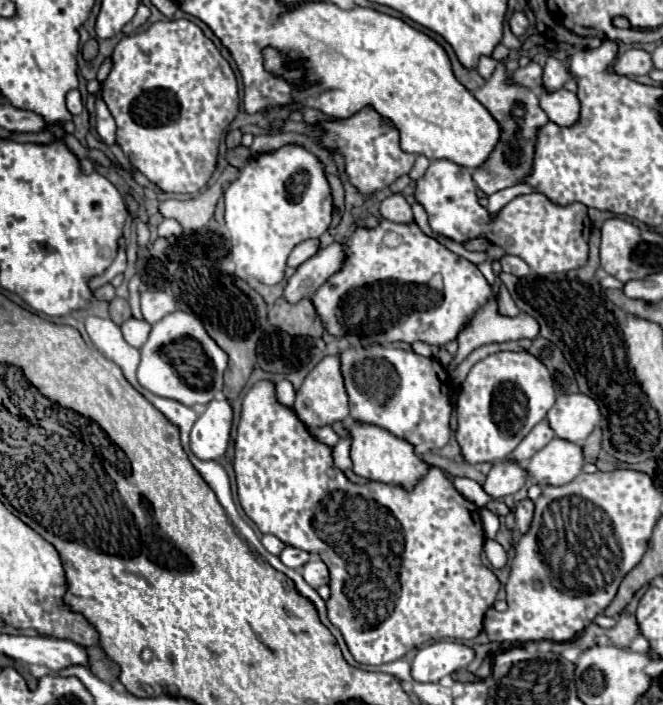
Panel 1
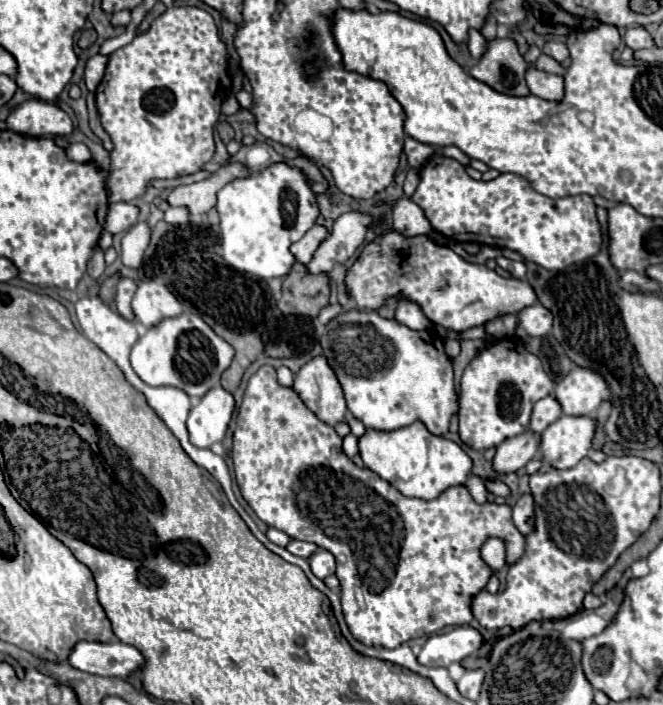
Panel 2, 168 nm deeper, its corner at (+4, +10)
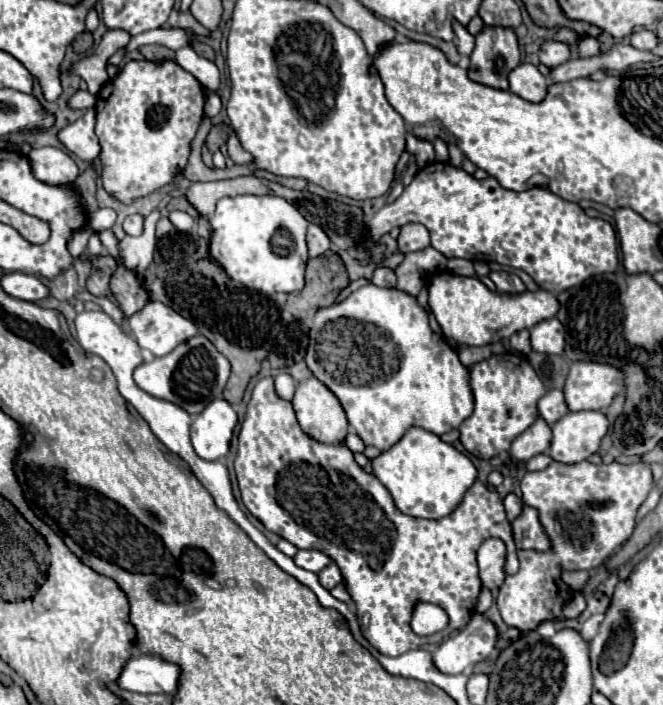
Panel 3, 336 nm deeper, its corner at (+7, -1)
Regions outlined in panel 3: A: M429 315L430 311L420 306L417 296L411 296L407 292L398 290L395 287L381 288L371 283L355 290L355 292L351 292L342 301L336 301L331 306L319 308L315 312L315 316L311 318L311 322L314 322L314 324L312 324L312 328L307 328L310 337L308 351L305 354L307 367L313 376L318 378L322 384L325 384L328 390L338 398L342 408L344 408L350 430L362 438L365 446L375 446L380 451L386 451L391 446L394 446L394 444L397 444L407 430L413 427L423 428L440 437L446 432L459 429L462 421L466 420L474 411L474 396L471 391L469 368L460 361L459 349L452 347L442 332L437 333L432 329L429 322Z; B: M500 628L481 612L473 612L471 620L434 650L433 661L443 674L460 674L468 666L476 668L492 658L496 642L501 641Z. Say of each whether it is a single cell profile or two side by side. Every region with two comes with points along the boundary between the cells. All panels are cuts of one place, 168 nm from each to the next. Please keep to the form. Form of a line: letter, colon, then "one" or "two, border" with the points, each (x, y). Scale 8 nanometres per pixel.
A: one
B: one

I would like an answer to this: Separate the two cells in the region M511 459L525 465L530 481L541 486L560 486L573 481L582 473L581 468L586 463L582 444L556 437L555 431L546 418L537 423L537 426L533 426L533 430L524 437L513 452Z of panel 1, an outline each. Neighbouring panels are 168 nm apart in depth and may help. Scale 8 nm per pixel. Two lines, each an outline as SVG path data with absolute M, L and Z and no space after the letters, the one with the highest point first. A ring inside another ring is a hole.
M546 418L543 419L537 423L537 426L533 426L533 430L519 443L511 459L525 465L533 455L537 454L537 451L545 447L546 443L549 443L554 437L556 437L555 431L553 431L549 421Z
M554 437L525 464L530 481L560 486L573 481L586 463L582 444Z

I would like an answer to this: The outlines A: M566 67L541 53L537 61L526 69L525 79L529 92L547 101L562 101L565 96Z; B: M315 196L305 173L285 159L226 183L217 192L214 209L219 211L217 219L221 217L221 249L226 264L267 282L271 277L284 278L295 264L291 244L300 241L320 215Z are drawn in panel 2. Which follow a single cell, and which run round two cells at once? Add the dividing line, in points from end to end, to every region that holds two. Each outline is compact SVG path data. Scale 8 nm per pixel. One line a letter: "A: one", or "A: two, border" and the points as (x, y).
A: two, border (531, 66), (548, 72), (564, 76)
B: one

